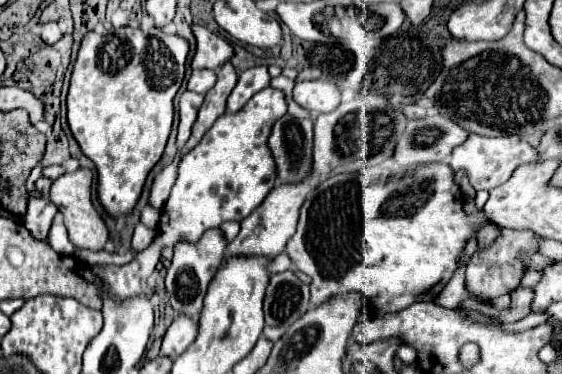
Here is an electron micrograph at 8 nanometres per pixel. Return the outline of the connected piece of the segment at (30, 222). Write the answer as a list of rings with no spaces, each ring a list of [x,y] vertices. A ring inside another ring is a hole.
[[[39,177],[35,183],[35,189],[41,193],[39,197],[29,195],[27,201],[27,213],[23,217],[25,227],[43,243],[49,243],[49,229],[53,225],[53,219],[57,215],[57,207],[49,199],[49,187],[51,181],[47,177]]]

